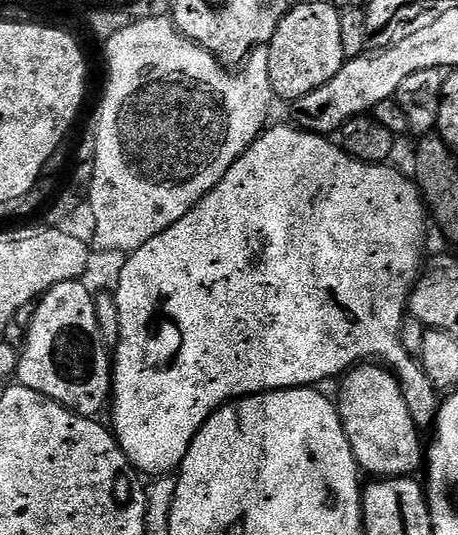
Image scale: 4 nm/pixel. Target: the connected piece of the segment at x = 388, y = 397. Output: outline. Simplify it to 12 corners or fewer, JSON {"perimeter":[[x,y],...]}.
{"perimeter":[[362,364],[335,405],[358,467],[416,475],[423,442],[392,369]]}

